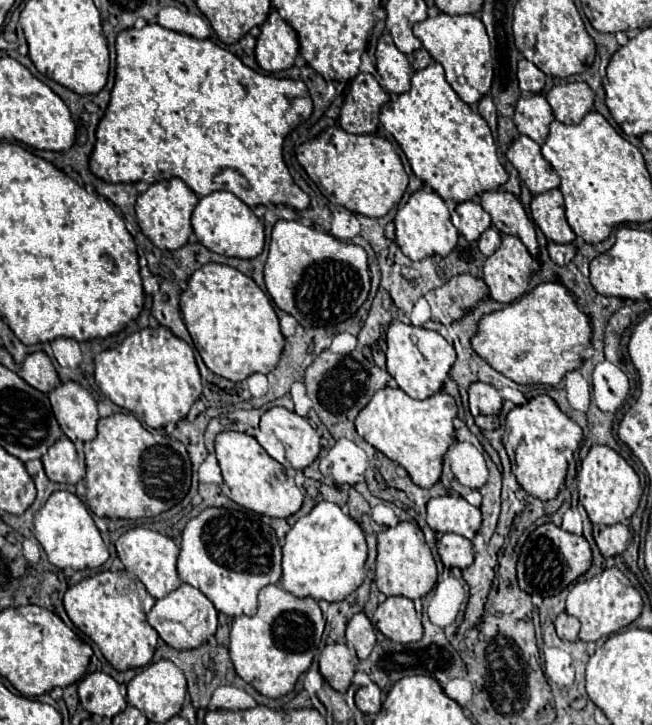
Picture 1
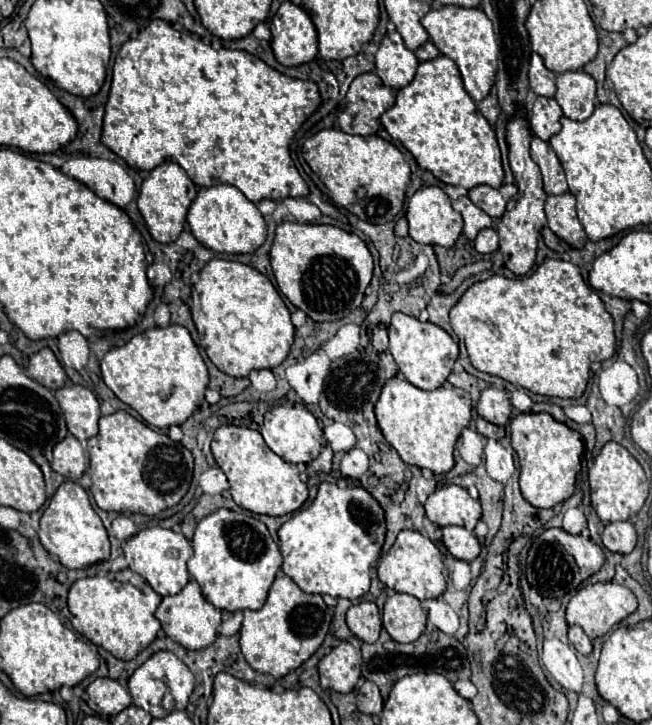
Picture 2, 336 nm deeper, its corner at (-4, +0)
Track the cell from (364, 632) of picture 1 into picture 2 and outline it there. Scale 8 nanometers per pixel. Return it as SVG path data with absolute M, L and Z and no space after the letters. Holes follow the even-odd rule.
M360 602L356 606L352 606L346 614L346 622L350 632L362 640L362 642L374 642L378 640L378 634L382 630L382 620L380 620L380 612L376 608L374 602Z

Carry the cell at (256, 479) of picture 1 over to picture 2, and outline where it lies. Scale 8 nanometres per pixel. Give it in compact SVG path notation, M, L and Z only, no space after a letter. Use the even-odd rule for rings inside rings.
M232 424L220 426L214 432L212 454L230 482L230 494L234 502L244 510L250 510L254 514L284 516L296 512L308 498L308 488L300 480L298 468L284 462L280 456L274 456L274 452L266 448L262 434L256 430Z

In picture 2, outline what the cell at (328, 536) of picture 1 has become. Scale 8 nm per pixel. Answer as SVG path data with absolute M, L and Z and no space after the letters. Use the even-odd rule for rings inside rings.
M322 482L316 500L308 508L296 512L278 530L280 552L284 556L282 570L306 594L330 594L334 598L342 596L348 600L358 600L370 588L370 572L378 564L378 556L384 544L384 534L386 534L384 512L364 488L338 488L336 484Z

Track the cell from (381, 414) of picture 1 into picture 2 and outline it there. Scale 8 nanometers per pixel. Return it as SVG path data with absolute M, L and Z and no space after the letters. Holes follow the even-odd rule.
M394 376L384 384L374 412L386 442L396 448L406 464L426 468L440 476L454 468L454 444L460 432L470 424L472 400L466 390L448 382L432 392L426 392L412 386L406 378Z

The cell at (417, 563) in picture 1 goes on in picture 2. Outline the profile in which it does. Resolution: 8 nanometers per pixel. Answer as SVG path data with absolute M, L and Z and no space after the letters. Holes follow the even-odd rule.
M402 530L389 552L382 556L378 564L378 578L382 584L392 588L394 592L406 592L416 596L418 600L438 598L446 590L444 564L440 550L432 544L428 536L422 536L416 530Z

